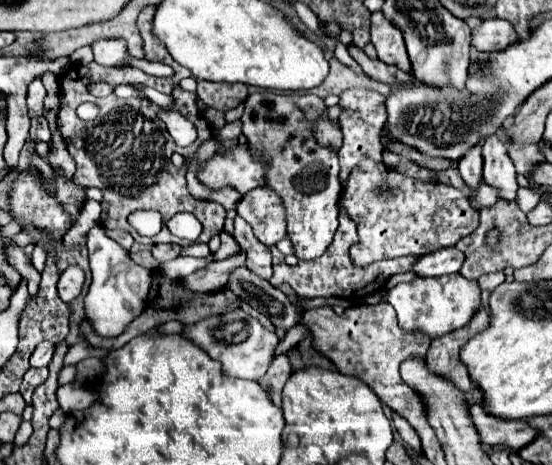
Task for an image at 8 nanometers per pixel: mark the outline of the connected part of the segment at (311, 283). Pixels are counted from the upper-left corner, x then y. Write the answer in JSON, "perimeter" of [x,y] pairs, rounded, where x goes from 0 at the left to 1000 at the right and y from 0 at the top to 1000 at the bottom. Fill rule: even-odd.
{"perimeter":[[[620,452],[620,465],[616,465],[616,486],[605,503],[605,516],[601,525],[594,529],[594,538],[580,551],[580,555],[569,555],[569,559],[547,559],[533,572],[522,572],[518,563],[511,568],[496,568],[496,589],[489,598],[489,611],[493,615],[507,615],[507,611],[525,611],[533,619],[533,628],[540,637],[551,637],[551,641],[601,641],[601,637],[612,637],[612,641],[627,641],[634,645],[659,645],[663,637],[670,632],[681,632],[707,594],[714,589],[725,589],[725,585],[743,585],[750,563],[761,559],[761,551],[739,551],[739,555],[717,555],[717,559],[699,559],[699,563],[688,563],[688,576],[645,576],[638,572],[634,563],[634,551],[630,551],[630,533],[645,520],[645,477],[630,465],[627,452]]]}

